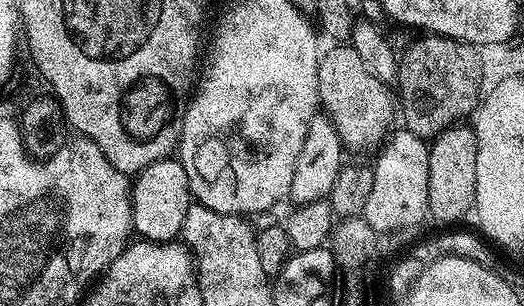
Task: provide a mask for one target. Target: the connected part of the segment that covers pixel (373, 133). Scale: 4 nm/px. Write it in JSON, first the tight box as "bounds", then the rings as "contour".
{"bounds":[318,44,395,147],"contour":[[[334,44],[329,48],[331,50],[321,51],[318,60],[318,100],[321,109],[330,115],[330,119],[336,124],[336,132],[340,132],[347,147],[377,147],[395,125],[395,95],[387,83],[376,80],[376,76],[368,72],[364,60],[356,56],[353,46]]]}

